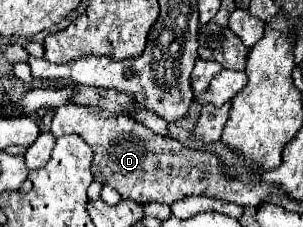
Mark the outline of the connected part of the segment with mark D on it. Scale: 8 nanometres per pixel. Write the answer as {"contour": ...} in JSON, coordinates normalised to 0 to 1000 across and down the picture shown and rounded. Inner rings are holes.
{"contour":[[[257,454],[205,463],[185,480],[178,533],[172,533],[172,595],[205,604],[231,586],[264,595],[304,656],[310,797],[376,824],[409,885],[429,877],[462,903],[482,903],[502,885],[568,903],[574,885],[620,859],[673,859],[700,824],[686,806],[686,736],[706,736],[706,868],[766,885],[799,912],[812,903],[851,912],[884,859],[917,859],[904,850],[904,833],[878,833],[865,797],[825,789],[805,806],[805,797],[759,789],[739,762],[739,736],[726,727],[713,683],[620,656],[568,604],[515,595],[469,542],[403,498],[370,498],[330,471],[257,463]],[[733,841],[746,850],[746,868],[726,859]]]}

